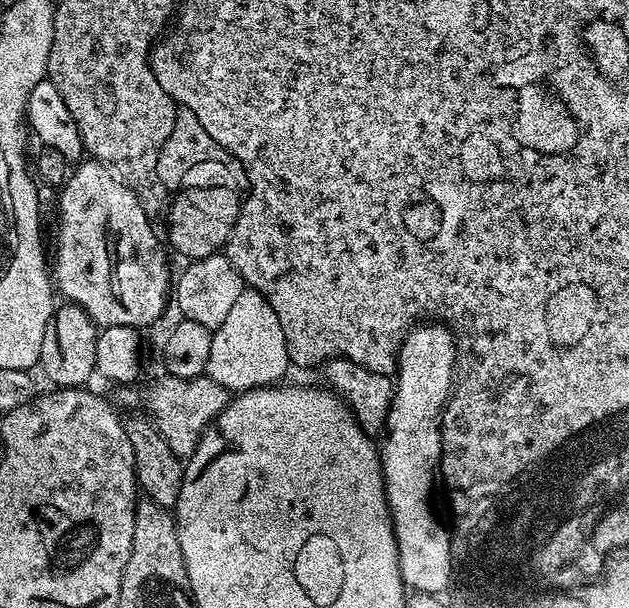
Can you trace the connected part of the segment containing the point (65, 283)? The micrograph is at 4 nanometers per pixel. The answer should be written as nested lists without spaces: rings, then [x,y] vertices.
[[[88,158],[88,159],[85,159],[83,162],[77,163],[75,165],[75,167],[73,167],[71,169],[68,179],[64,181],[62,187],[59,189],[59,192],[58,192],[58,207],[59,206],[60,206],[60,237],[58,237],[56,240],[56,261],[54,261],[54,262],[51,261],[51,264],[50,264],[50,275],[54,281],[55,291],[57,293],[59,293],[59,295],[61,292],[61,294],[64,295],[63,299],[65,301],[74,302],[82,310],[86,310],[86,314],[101,329],[108,328],[108,327],[126,326],[126,327],[132,327],[137,330],[144,330],[144,327],[146,327],[147,324],[154,323],[155,320],[158,319],[159,316],[163,314],[164,307],[166,307],[167,304],[170,304],[170,280],[169,280],[169,284],[168,284],[168,260],[166,257],[164,257],[165,245],[162,243],[162,240],[161,240],[162,245],[160,245],[160,240],[158,237],[156,237],[156,232],[154,229],[152,229],[151,222],[148,221],[148,219],[150,219],[149,213],[146,211],[144,205],[141,204],[139,196],[137,196],[136,193],[133,192],[132,189],[129,188],[128,185],[125,184],[124,181],[120,179],[120,177],[115,176],[115,174],[112,173],[112,171],[110,169],[108,169],[107,164],[101,164],[99,160],[94,160],[94,159]]]

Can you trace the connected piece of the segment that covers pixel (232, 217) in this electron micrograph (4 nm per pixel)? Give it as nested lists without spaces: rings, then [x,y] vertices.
[[[216,184],[213,188],[203,188],[203,186],[197,186],[195,188],[185,188],[183,190],[177,191],[175,193],[176,196],[172,200],[172,205],[168,208],[168,240],[167,243],[170,245],[172,243],[172,248],[177,252],[180,256],[185,256],[185,261],[191,262],[194,260],[201,260],[202,258],[206,258],[207,256],[215,256],[217,254],[223,253],[225,251],[228,239],[230,238],[230,234],[234,230],[234,226],[238,222],[238,214],[240,213],[240,206],[242,203],[241,193],[236,193],[234,189],[227,188],[224,184]]]

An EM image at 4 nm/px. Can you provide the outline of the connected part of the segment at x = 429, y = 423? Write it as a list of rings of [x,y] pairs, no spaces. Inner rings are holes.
[[[430,322],[417,327],[400,345],[398,367],[394,373],[395,396],[392,408],[389,410],[386,429],[388,441],[385,442],[384,448],[382,444],[384,494],[388,497],[392,528],[396,532],[400,573],[405,585],[414,590],[440,588],[445,584],[448,574],[447,541],[444,534],[448,524],[443,519],[439,520],[435,510],[432,509],[432,487],[435,486],[436,480],[438,484],[438,469],[441,464],[442,413],[448,407],[454,387],[454,377],[457,375],[456,344],[458,345],[457,337],[439,323]]]

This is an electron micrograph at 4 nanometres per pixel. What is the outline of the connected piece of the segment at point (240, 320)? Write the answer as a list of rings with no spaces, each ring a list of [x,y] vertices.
[[[245,286],[234,301],[230,314],[212,333],[210,358],[206,362],[206,375],[229,393],[239,394],[250,388],[276,386],[290,369],[286,334],[274,314],[274,306],[258,290]]]

